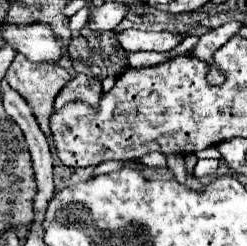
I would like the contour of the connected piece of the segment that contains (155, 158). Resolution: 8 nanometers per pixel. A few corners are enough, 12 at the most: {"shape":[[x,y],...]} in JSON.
{"shape":[[152,152],[142,158],[148,168],[166,168],[166,156]]}

